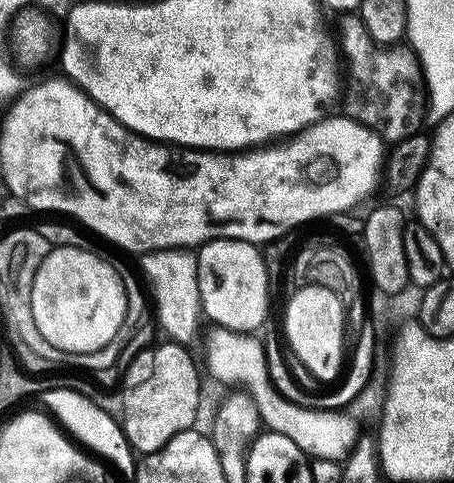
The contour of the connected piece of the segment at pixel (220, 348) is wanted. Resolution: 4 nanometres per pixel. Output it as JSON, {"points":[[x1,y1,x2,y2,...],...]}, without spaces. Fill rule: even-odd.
{"points":[[219,328,218,334,210,341,210,354,206,361,210,364,210,369,214,372,214,377,218,381,227,381,230,387,235,386,236,381,243,379,244,382,251,383,248,389,253,395,255,403,259,407,259,415,264,419,265,428,268,430,271,425,272,433,278,429,286,429,288,439,292,439,302,449,303,453,314,457,323,457,333,461,345,462,346,456,354,449,356,440,356,421,346,411,331,411,329,409,306,409,302,405,292,403,288,399,281,397,275,390,268,375,266,366,266,351,260,344,257,345,253,336,244,333,231,333,228,329]]}

